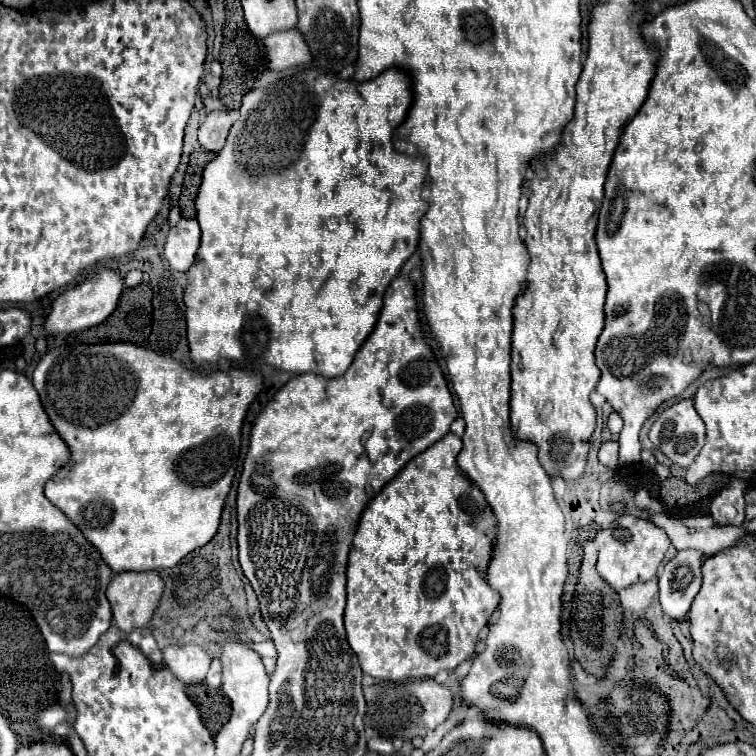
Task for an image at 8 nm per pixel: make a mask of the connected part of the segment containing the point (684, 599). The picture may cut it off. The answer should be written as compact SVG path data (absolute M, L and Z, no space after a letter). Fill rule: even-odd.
M693 548L679 550L659 574L663 612L677 622L687 618L693 598L701 588L701 556L703 552Z

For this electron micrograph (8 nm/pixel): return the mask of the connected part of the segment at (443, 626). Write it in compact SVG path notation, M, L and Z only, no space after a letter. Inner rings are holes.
M445 434L441 440L437 440L433 446L429 446L425 452L415 456L397 476L387 484L365 508L353 548L349 552L349 566L347 566L347 608L345 608L345 630L347 630L347 640L353 652L359 658L359 664L365 674L381 680L393 680L393 682L407 682L415 678L433 678L439 670L455 670L463 660L469 660L475 654L475 646L479 642L479 632L487 626L489 616L497 610L501 596L495 592L487 580L487 566L491 562L493 554L493 542L495 542L495 532L497 532L497 520L487 504L483 492L459 470L457 466L457 454L461 450L461 438L455 434Z

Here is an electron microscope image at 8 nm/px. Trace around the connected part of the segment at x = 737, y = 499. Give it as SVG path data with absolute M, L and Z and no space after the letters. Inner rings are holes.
M733 478L731 484L727 488L723 488L721 492L718 492L712 499L709 512L715 520L717 526L743 526L745 524L745 500L743 500L743 494L745 494L745 482L743 480L737 480Z

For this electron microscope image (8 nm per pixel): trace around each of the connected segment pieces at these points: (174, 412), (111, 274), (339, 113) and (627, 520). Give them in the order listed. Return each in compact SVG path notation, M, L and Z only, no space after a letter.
M129 342L95 344L95 346L79 344L73 348L53 348L45 352L33 370L33 386L39 392L43 408L47 410L59 436L71 448L71 460L47 482L45 496L59 510L63 510L71 518L71 522L75 522L75 526L95 544L95 548L103 554L103 558L115 572L173 568L183 556L205 546L217 534L221 512L223 512L225 500L229 496L229 490L233 486L233 478L237 472L237 462L239 462L239 452L241 452L241 428L249 412L249 406L263 392L261 372L231 368L229 372L213 370L209 374L199 374L195 370L185 368L179 360L167 354L159 354L145 346L137 346Z
M109 268L99 270L95 280L85 280L73 288L69 288L53 302L51 314L47 316L47 322L45 322L47 334L71 334L71 332L89 330L93 326L101 324L117 308L121 292L123 292L123 276Z
M389 68L387 72L381 72L375 80L365 80L365 82L357 82L357 80L343 80L343 78L337 78L335 74L331 72L323 72L323 70L299 70L297 74L285 78L285 80L279 80L267 88L255 88L255 90L249 90L243 100L241 100L241 108L239 108L239 120L231 126L231 132L227 136L227 144L225 148L217 154L215 160L211 160L205 170L203 170L203 182L201 182L201 188L199 188L199 194L197 194L197 200L195 200L195 208L197 208L197 216L199 216L199 226L201 226L201 246L199 246L199 252L197 252L197 260L195 264L191 266L191 270L187 272L187 288L185 288L185 320L187 320L187 338L189 338L189 348L191 348L191 358L197 362L197 364L203 364L203 362L217 362L219 358L227 358L231 362L239 362L241 366L247 366L247 362L255 362L255 360L261 360L277 370L285 370L285 372L297 372L297 374L305 374L305 372L315 372L315 374L321 374L325 378L335 378L335 376L341 376L345 374L345 370L349 368L349 364L353 362L355 358L355 352L361 348L361 344L367 340L367 336L373 332L373 326L379 318L379 310L383 306L383 294L389 286L389 282L399 274L401 266L407 262L407 258L417 250L417 244L419 244L419 222L423 218L423 214L427 212L427 202L423 200L423 186L425 186L425 180L427 180L427 160L425 156L409 156L405 152L399 152L393 148L393 132L397 130L397 126L407 118L409 114L409 108L411 108L411 98L413 98L413 88L411 88L411 80L409 80L409 74L405 74L403 70L399 68Z
M625 514L625 516L619 516L615 522L611 522L607 530L601 530L595 538L595 544L599 550L599 558L597 558L599 576L615 590L623 590L635 582L651 580L657 574L671 542L663 528L657 528L649 520Z

